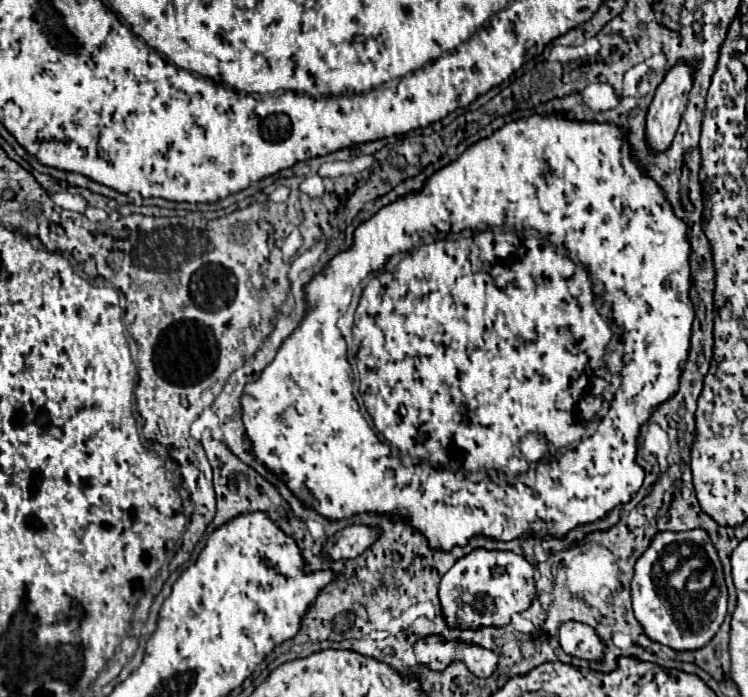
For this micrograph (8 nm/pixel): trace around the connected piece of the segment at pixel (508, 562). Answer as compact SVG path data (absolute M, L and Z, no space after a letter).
M477 549L459 559L439 583L439 601L447 627L475 631L487 625L509 625L511 617L515 613L523 613L533 601L533 573L533 565L511 551Z

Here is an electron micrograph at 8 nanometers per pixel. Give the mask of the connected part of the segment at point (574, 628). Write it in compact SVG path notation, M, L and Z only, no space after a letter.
M567 621L559 627L559 643L565 653L595 663L599 663L607 651L605 641L595 633L595 629L577 621Z

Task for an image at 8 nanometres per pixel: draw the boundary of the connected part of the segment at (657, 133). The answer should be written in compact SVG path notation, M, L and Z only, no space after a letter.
M679 61L667 71L657 87L647 113L647 141L655 151L665 151L671 145L689 101L693 75L695 65Z

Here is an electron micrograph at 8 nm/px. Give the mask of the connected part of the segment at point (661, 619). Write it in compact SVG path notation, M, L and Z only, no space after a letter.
M693 529L685 533L657 533L657 537L651 541L651 547L639 557L635 565L631 597L635 617L653 643L667 645L675 651L697 651L707 645L707 641L715 637L727 615L727 587L723 579L723 569L715 547L709 543L709 535L703 529Z

